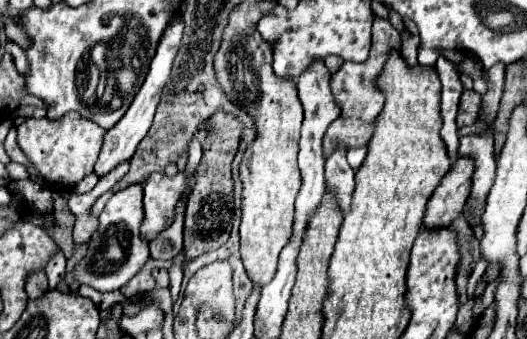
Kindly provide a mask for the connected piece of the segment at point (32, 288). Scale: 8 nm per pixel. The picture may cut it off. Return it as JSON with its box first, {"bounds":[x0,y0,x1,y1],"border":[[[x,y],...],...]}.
{"bounds":[26,269,48,299],"border":[[[44,269],[28,273],[28,277],[26,277],[26,293],[28,293],[30,299],[36,299],[36,297],[44,295],[46,289],[48,289],[48,277],[46,277]]]}

